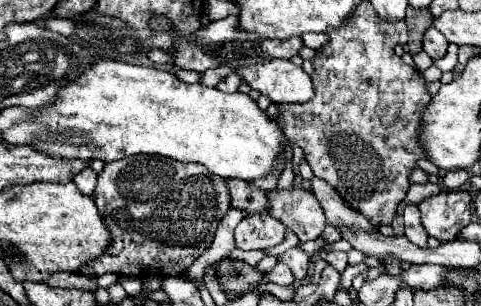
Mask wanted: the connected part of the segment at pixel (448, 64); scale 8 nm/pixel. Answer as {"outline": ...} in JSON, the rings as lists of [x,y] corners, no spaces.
{"outline":[[[450,43],[446,55],[443,58],[433,60],[433,65],[438,67],[442,72],[452,71],[457,64],[457,52],[459,46]]]}

